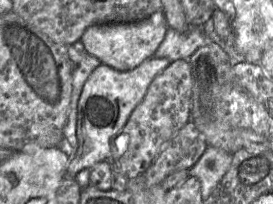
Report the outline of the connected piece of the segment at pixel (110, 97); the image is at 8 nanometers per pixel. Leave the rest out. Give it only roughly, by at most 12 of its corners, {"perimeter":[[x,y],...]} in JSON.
{"perimeter":[[101,64],[77,105],[71,177],[109,160],[153,79],[169,64]]}

